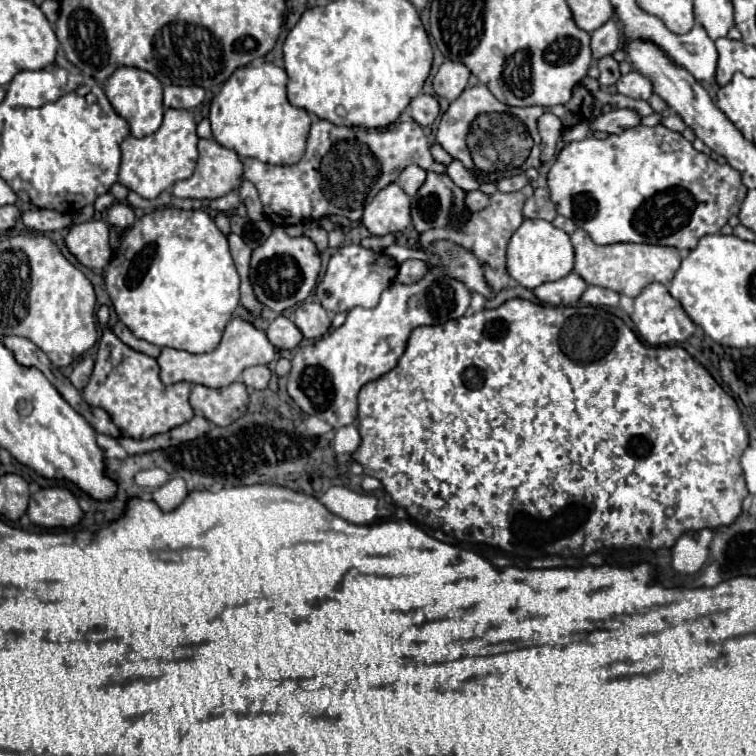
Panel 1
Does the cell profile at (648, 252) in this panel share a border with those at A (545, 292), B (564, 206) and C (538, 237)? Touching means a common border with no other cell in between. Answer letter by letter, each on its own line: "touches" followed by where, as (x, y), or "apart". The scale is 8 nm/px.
A: touches (581, 277)
B: touches (629, 242)
C: touches (573, 252)

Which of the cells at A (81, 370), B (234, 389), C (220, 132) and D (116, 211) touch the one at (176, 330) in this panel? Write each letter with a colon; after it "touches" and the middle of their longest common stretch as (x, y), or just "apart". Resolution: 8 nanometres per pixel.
A: apart
B: apart
C: apart
D: touches (131, 224)

